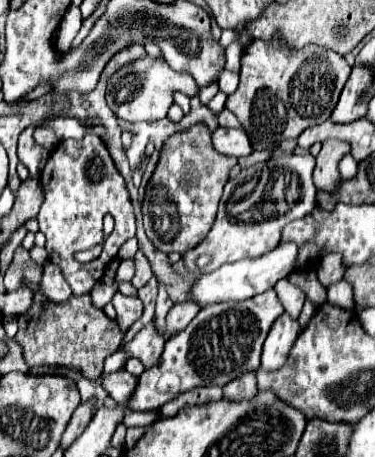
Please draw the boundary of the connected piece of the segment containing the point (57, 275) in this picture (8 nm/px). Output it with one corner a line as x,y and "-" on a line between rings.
46,261
46,265
44,265
42,293
46,293
46,297
50,297
52,301
58,301
58,303
66,301
72,295
72,289
66,283
66,279
62,277
60,269
54,263
50,263
50,261

